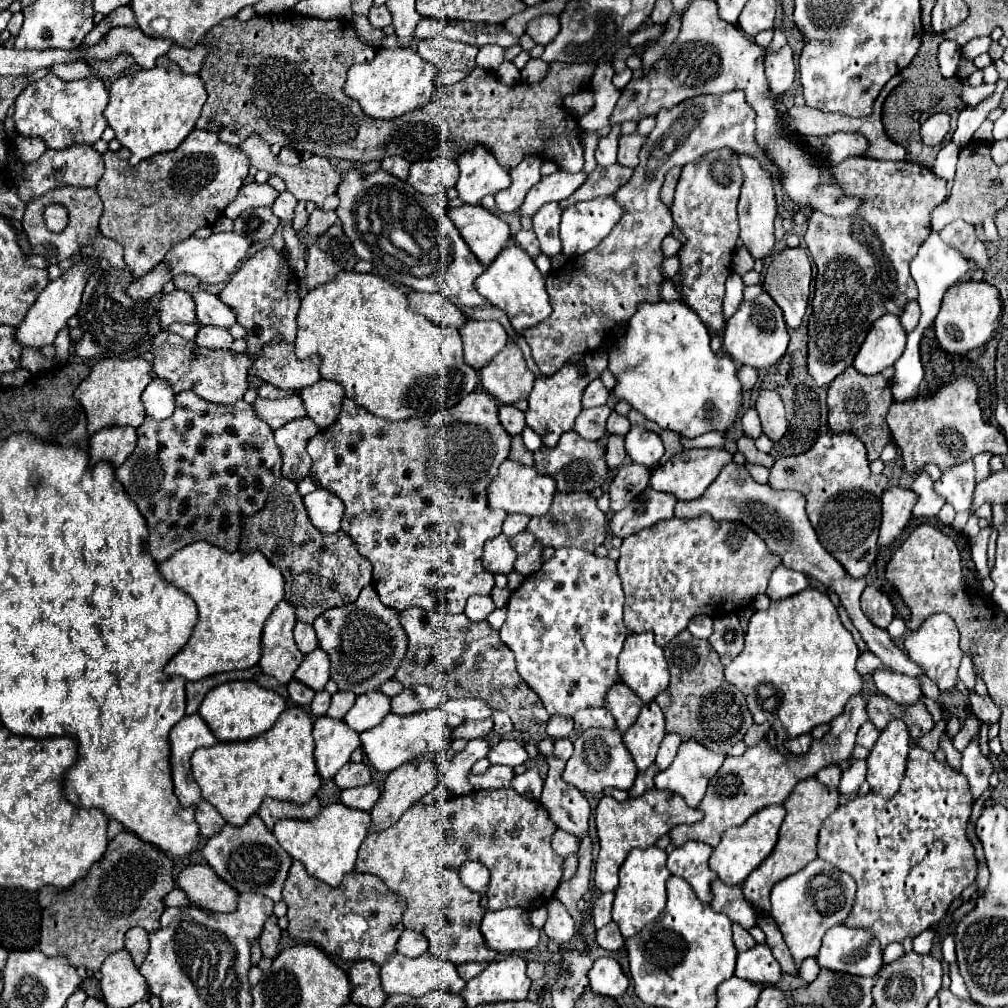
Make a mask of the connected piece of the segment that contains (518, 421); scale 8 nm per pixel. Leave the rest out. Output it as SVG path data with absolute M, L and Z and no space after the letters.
M499 405L499 421L509 435L517 435L525 427L525 415L513 405Z

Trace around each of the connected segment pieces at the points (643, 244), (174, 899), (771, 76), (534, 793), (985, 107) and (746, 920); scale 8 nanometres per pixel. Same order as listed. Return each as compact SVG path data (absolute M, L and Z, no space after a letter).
M745 93L699 95L681 101L673 109L659 111L657 125L639 153L641 163L631 181L615 193L615 199L625 209L623 219L595 249L571 263L567 261L545 279L553 313L543 323L521 333L533 351L533 361L541 375L557 373L573 355L597 351L607 341L613 325L627 323L639 303L659 301L659 285L663 281L659 271L663 261L661 241L675 225L669 207L659 199L665 175L673 165L683 167L723 147L735 153L751 153L761 161L763 169L771 175L777 173L755 143L755 111L747 103Z
M175 888L164 899L166 907L184 907L191 905L189 899L185 895L184 891Z
M789 45L765 57L765 77L775 95L783 95L795 81L795 61Z
M533 767L533 769L527 769L523 775L515 775L511 787L517 793L523 793L523 797L531 797L533 801L539 801L541 791L543 791L543 781L541 781L539 771Z
M999 79L993 95L989 95L983 101L979 101L975 107L967 107L967 109L961 111L959 125L957 125L955 133L953 133L953 143L957 147L963 147L965 143L969 143L973 139L973 133L981 127L981 123L987 119L987 115L1001 105L1001 99L1003 99L1003 91L1005 89L1007 89L1007 81L1005 79Z
M715 879L711 883L711 893L713 893L713 901L711 907L719 913L725 913L733 923L739 923L743 929L751 929L755 927L755 913L753 907L745 901L743 891L739 885L725 885L723 881Z

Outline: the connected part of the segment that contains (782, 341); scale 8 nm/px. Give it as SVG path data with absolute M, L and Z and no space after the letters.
M761 293L755 301L743 301L739 309L727 319L727 327L723 333L723 349L737 365L749 365L759 371L769 369L785 355L787 345L789 331L783 313L767 293Z

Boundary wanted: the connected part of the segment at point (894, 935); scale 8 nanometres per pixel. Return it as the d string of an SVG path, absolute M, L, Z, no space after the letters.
M919 745L911 747L901 789L893 797L885 799L883 795L869 791L867 795L859 795L849 803L839 805L839 809L823 821L817 857L849 873L857 881L855 905L843 925L871 929L871 935L879 941L881 949L895 941L903 943L905 937L917 937L937 925L947 915L951 903L975 883L975 847L967 839L971 805L973 797L967 777L961 771L955 771L949 763L939 763L933 753Z

